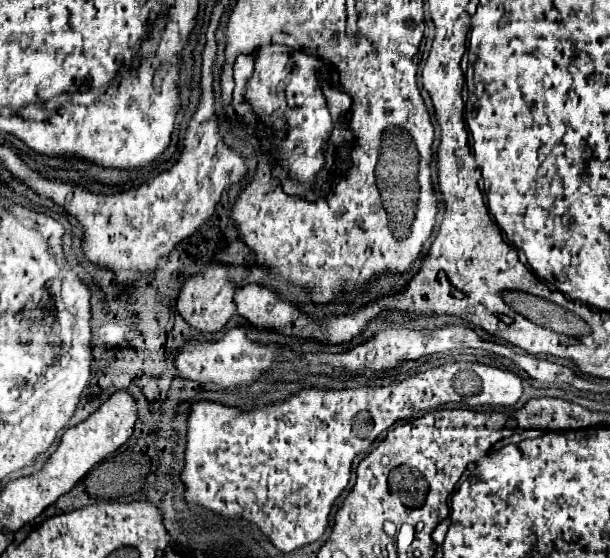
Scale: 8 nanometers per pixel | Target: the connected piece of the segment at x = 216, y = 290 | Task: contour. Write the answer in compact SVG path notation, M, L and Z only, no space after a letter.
M206 264L204 272L200 276L188 278L182 286L182 292L178 296L178 312L180 316L196 330L206 332L206 334L214 334L218 330L224 328L224 324L236 314L236 304L234 304L234 286L226 280L228 274L228 266L226 264Z

